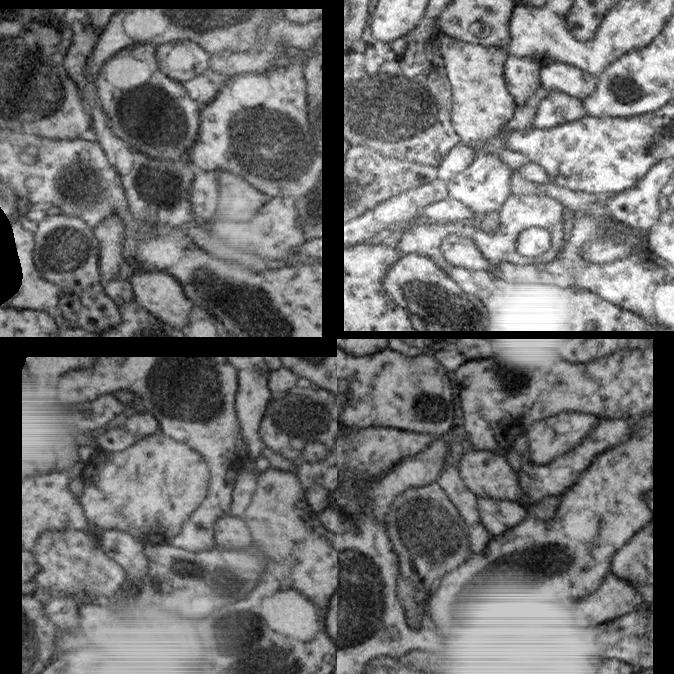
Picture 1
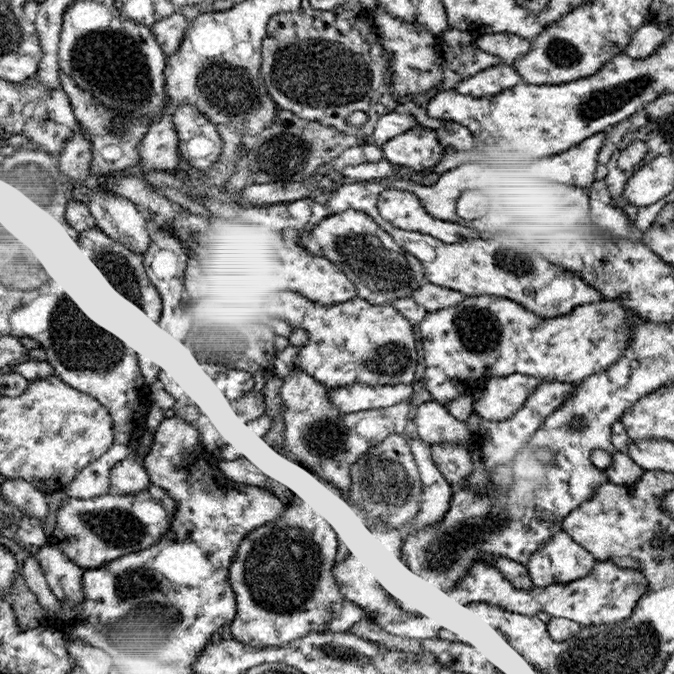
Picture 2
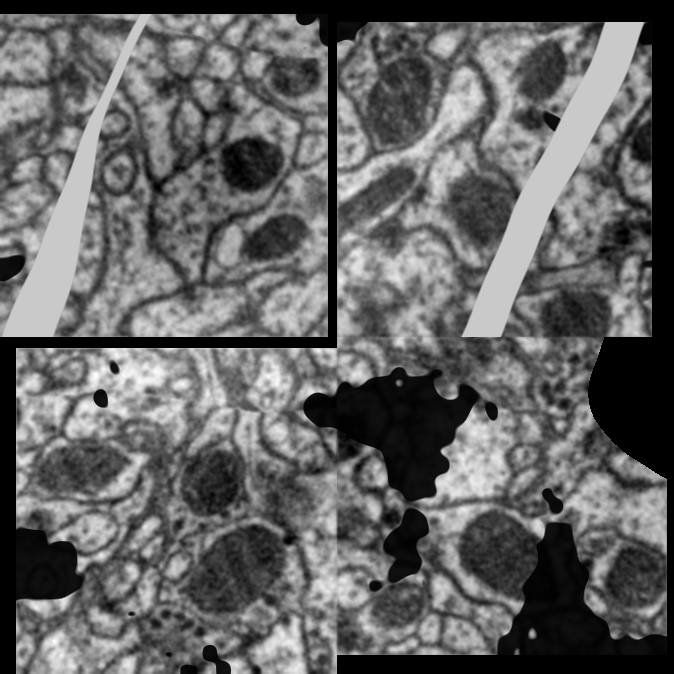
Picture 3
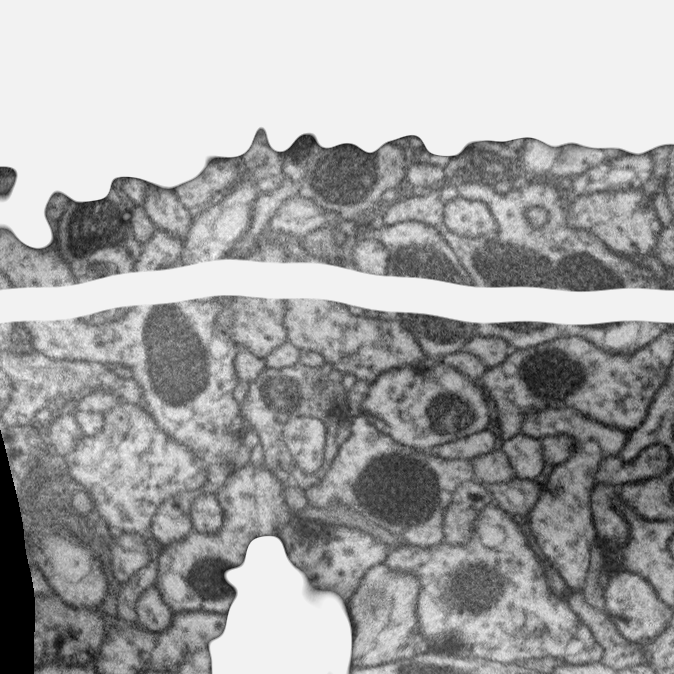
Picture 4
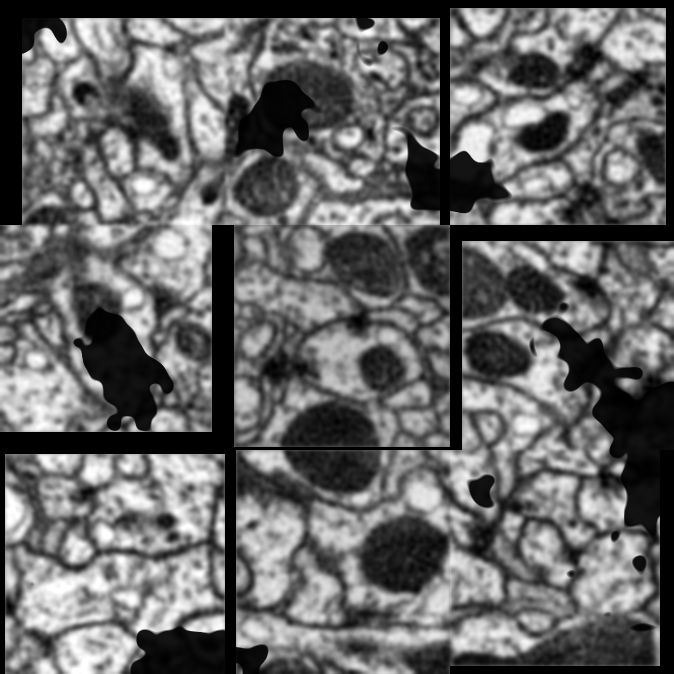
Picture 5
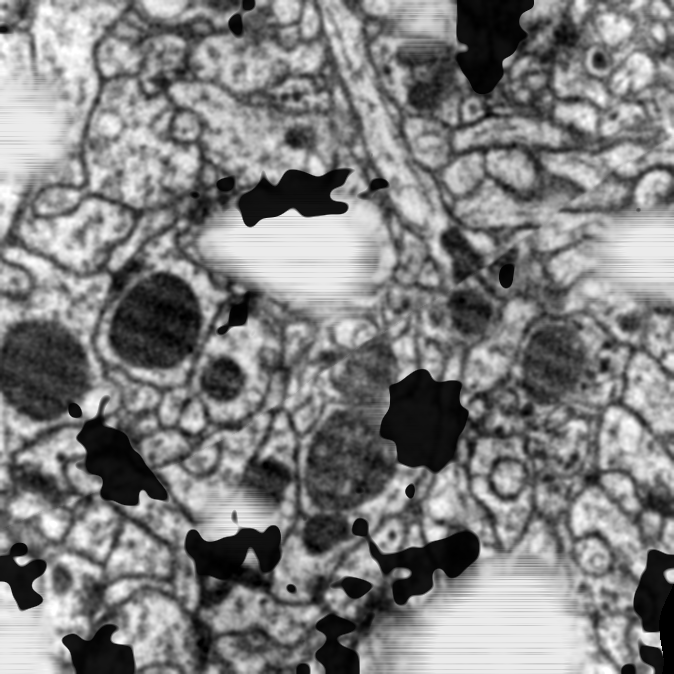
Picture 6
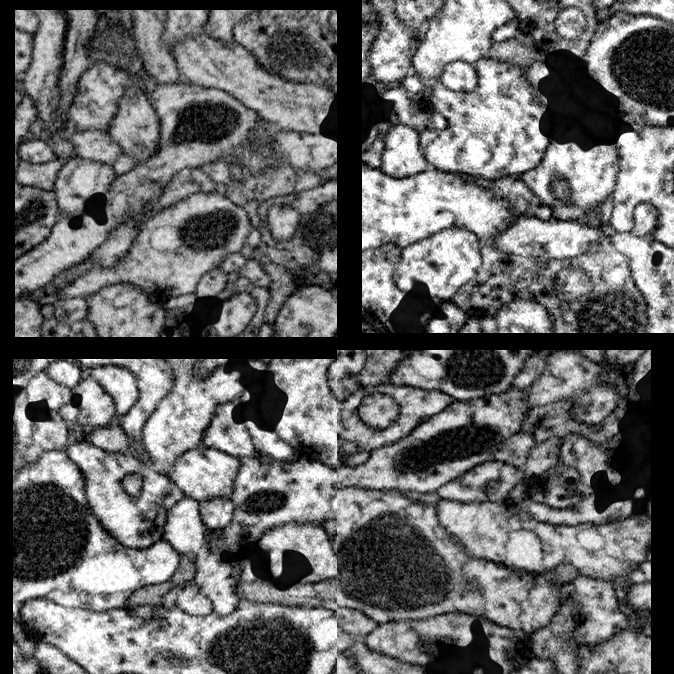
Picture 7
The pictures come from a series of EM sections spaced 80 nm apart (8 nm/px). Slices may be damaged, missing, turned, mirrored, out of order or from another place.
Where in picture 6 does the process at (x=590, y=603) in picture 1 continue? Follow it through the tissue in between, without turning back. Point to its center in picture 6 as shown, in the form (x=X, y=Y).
(x=53, y=522)

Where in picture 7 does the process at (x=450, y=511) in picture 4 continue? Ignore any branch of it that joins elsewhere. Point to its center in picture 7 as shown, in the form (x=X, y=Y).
(x=50, y=433)

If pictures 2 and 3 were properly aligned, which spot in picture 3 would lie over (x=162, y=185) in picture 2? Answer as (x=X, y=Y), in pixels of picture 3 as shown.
(x=242, y=371)

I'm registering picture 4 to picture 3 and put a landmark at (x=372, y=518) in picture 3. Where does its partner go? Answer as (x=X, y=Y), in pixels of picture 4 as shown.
(x=242, y=479)

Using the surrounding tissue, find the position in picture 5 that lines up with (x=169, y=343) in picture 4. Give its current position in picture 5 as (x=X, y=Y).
(x=83, y=283)

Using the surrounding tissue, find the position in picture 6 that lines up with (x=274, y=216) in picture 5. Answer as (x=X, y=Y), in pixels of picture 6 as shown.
(x=442, y=311)

